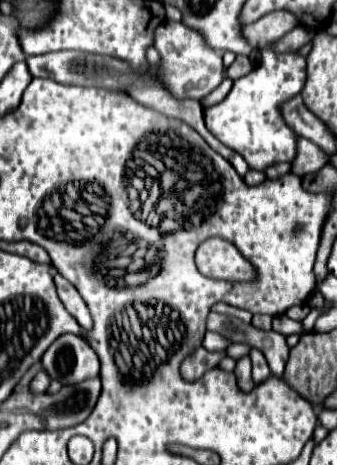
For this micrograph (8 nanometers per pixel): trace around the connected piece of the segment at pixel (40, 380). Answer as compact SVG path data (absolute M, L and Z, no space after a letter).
M39 371L35 377L33 377L33 381L31 381L31 391L33 393L45 393L47 391L47 387L49 387L49 375L45 373L45 371Z

